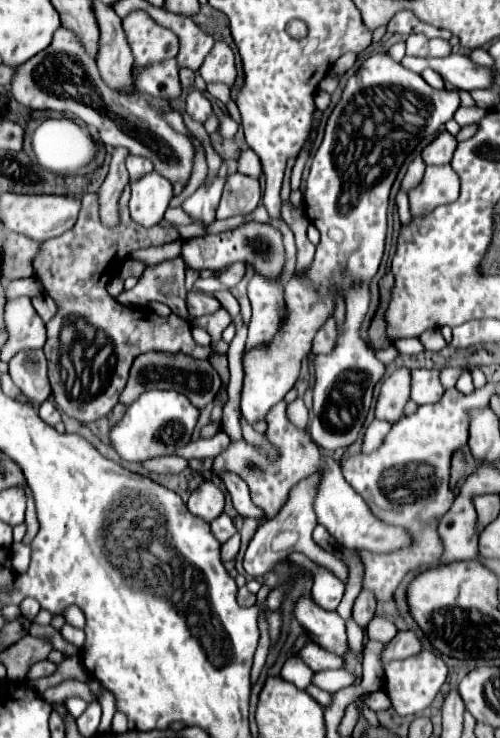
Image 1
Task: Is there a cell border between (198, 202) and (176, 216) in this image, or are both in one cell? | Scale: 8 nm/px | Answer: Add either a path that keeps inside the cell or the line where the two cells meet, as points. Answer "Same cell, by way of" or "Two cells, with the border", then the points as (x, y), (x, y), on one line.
Two cells, with the border (181, 206), (189, 215), (191, 215), (191, 217), (198, 218), (201, 221), (210, 223)

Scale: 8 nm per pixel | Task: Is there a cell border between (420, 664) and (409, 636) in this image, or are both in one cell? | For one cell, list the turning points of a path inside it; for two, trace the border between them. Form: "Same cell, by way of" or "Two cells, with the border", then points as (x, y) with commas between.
Two cells, with the border (384, 666), (388, 662), (391, 662), (392, 660), (411, 658), (412, 656), (418, 655), (423, 650)

